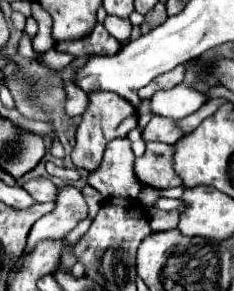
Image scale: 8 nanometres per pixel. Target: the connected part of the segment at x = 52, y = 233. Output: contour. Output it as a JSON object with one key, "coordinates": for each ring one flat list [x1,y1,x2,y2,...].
{"coordinates":[[68,185,58,189,56,197,56,209,42,219,38,219,28,235,28,245,24,249,24,255,28,255,34,245,42,239,62,239,68,235,82,219,88,217,88,207,86,201,80,193,80,189]]}

